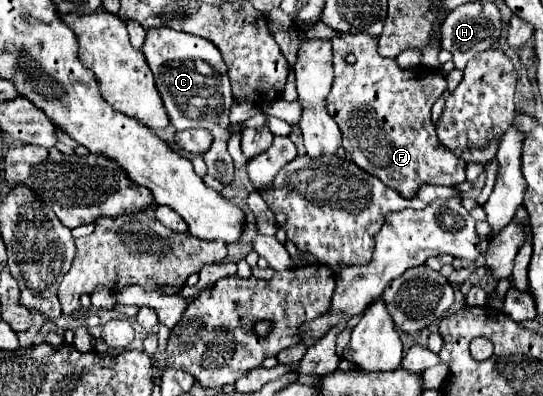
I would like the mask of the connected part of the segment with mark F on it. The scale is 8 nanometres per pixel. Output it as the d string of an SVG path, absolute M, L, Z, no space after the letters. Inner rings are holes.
M339 32L329 42L333 46L333 86L327 96L327 110L343 134L343 148L351 154L351 160L407 198L413 196L421 184L455 186L465 182L465 162L437 140L435 124L431 122L431 106L447 90L445 76L425 66L409 70L399 68L395 60L379 56L373 36ZM349 54L355 56L355 64L347 62Z

